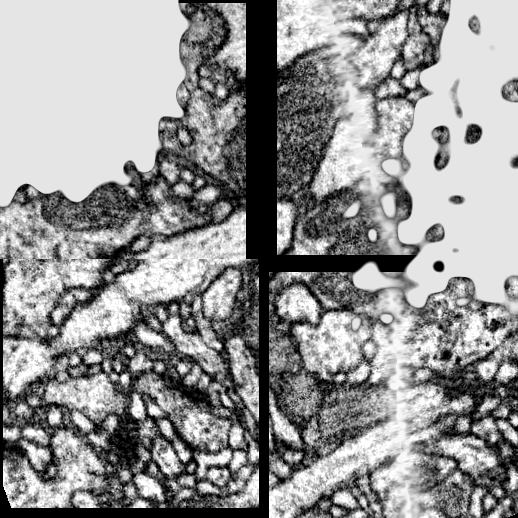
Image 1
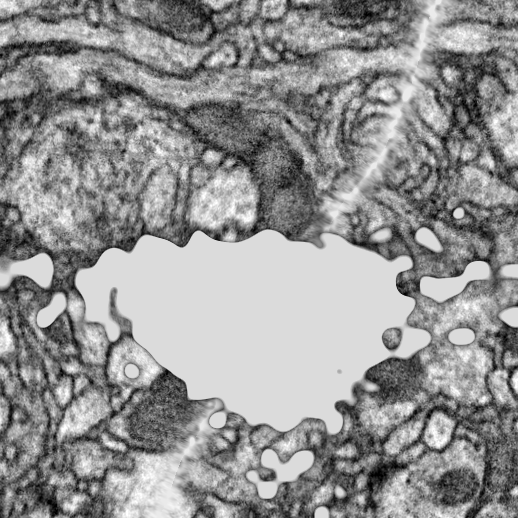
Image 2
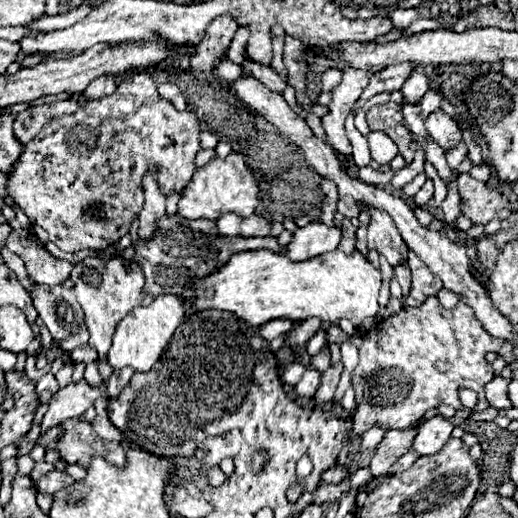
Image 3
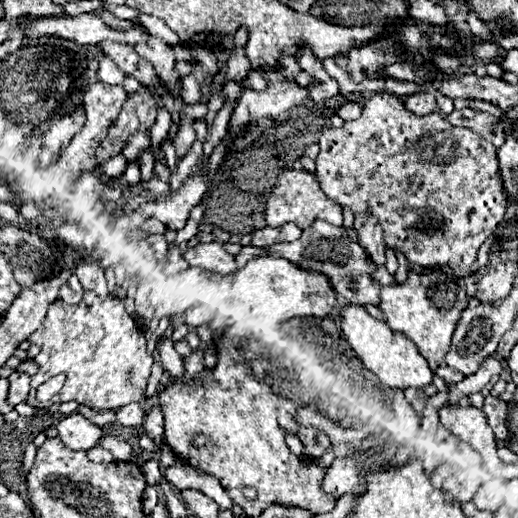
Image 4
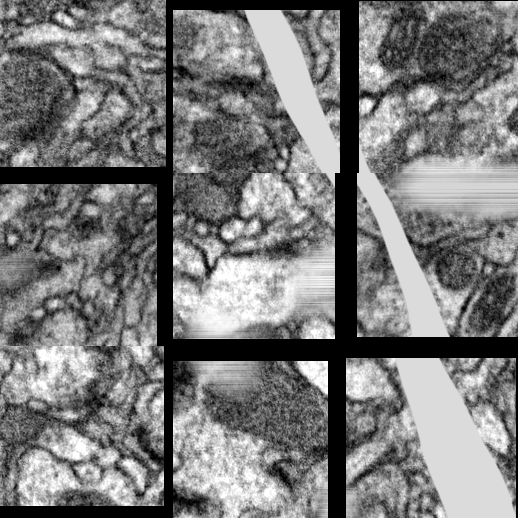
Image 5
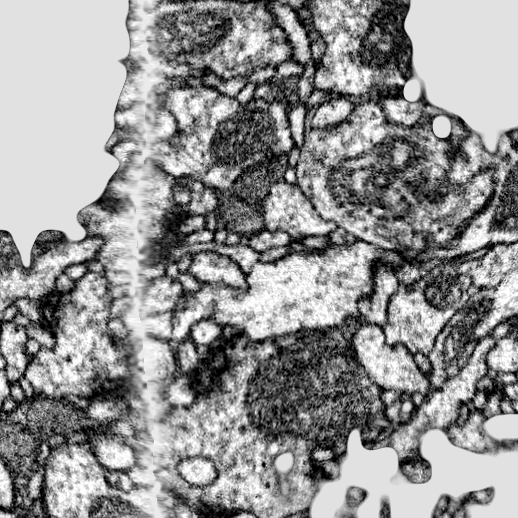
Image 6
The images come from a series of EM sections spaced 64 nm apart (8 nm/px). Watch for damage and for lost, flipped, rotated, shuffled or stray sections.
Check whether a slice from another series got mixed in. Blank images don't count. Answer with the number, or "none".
none

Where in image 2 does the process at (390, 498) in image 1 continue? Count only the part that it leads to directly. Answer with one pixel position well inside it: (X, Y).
(226, 56)

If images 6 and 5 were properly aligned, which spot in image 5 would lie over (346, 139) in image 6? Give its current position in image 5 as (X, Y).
(371, 133)

